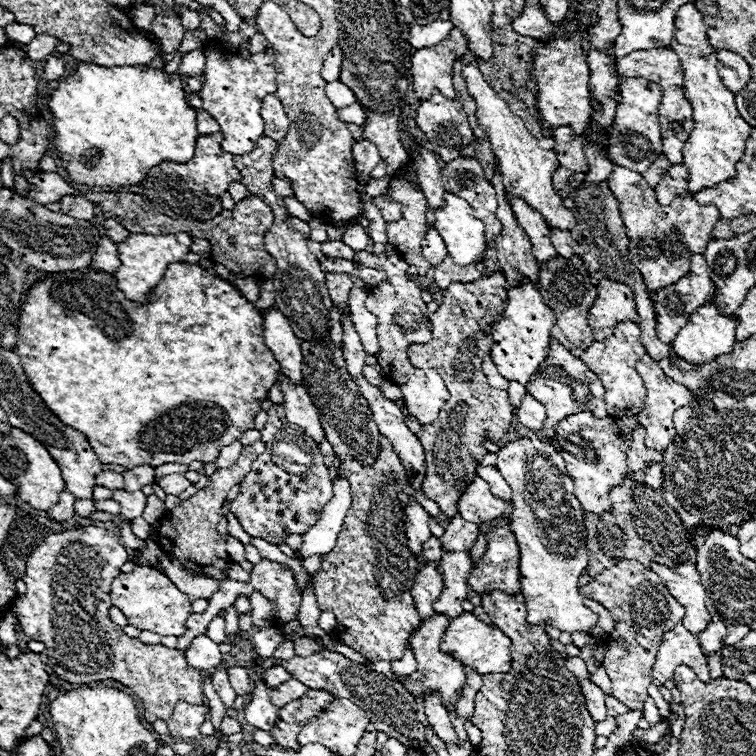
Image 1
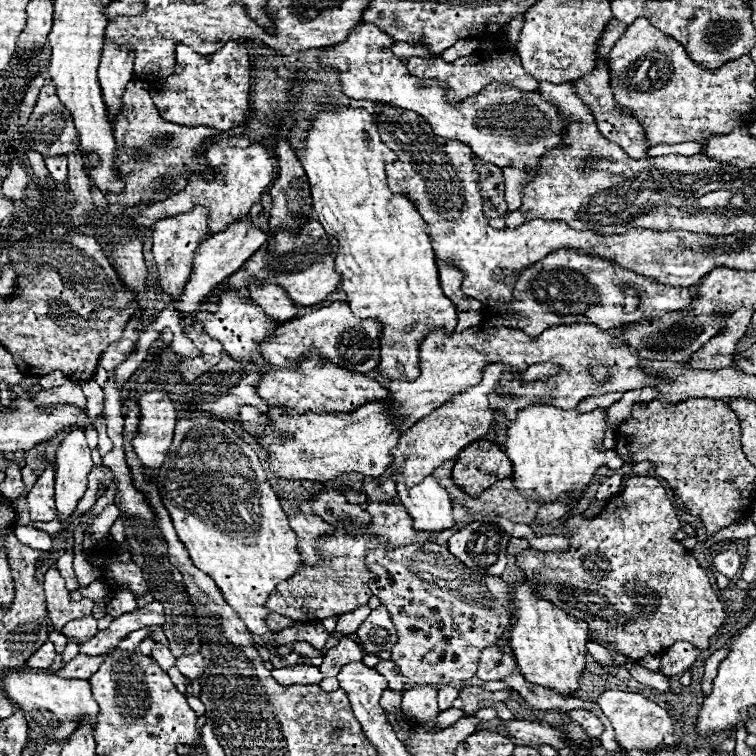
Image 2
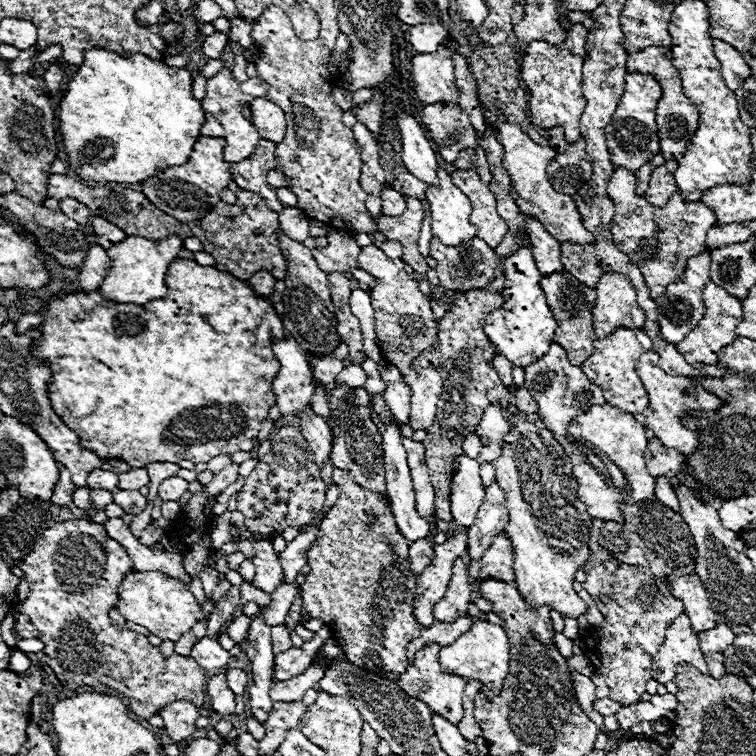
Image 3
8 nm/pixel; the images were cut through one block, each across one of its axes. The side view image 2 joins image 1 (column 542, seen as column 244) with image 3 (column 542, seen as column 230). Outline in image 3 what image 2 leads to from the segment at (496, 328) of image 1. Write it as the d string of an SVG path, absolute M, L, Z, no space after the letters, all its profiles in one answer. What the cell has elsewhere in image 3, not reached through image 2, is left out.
M530 246L520 248L510 258L502 258L502 264L504 264L504 274L506 274L506 284L502 290L504 304L498 310L488 314L484 332L490 338L496 354L506 356L512 366L526 368L548 352L554 330L556 330L556 320L540 288L540 272L534 264Z

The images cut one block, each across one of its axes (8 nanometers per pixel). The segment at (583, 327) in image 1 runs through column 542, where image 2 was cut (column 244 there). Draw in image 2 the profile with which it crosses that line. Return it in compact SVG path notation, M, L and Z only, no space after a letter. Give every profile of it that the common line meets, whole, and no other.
M310 220L304 228L304 236L298 234L298 238L290 238L288 232L278 232L274 236L274 248L270 250L268 244L264 244L246 260L246 264L242 264L228 280L222 282L222 290L238 290L242 298L250 298L246 286L258 278L258 282L274 282L276 286L282 286L290 300L300 306L314 306L322 302L340 284L340 274L334 272L338 242L324 232L318 220Z

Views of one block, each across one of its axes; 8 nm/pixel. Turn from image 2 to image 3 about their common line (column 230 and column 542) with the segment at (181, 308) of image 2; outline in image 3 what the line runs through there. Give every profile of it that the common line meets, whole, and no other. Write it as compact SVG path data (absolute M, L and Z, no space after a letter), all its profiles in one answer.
M526 216L526 230L532 242L534 262L540 274L552 274L564 270L560 262L560 242L554 240L534 216Z

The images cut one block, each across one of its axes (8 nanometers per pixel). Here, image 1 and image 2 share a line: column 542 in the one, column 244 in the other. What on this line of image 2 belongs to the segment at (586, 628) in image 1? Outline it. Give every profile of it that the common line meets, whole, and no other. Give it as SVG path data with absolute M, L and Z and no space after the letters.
M186 414L176 422L176 426L178 428L172 442L174 446L168 452L166 462L162 464L160 474L156 476L162 504L166 506L176 534L186 546L192 562L202 572L210 574L210 578L214 578L226 602L246 622L246 628L252 634L258 634L264 642L274 644L276 632L266 628L266 618L270 614L270 610L266 610L266 600L270 598L278 582L284 582L286 578L290 578L290 574L296 574L304 564L288 518L266 478L266 472L254 448L246 444L226 422Z

